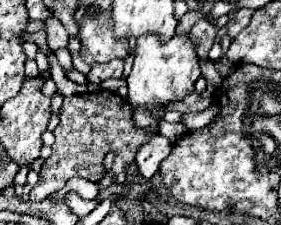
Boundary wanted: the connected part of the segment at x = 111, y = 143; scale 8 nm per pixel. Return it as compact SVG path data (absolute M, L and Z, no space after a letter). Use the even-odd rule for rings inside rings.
M111 92L105 96L97 94L75 94L63 100L61 106L61 122L55 128L55 144L53 154L45 160L41 172L39 172L39 182L31 190L31 202L41 202L49 194L57 192L59 188L65 186L65 182L73 176L97 182L105 176L103 168L103 158L107 152L114 151L115 159L111 172L115 172L117 184L122 184L126 180L125 168L135 160L137 150L147 144L155 134L149 132L149 128L137 128L133 122L133 108L127 104L125 98L119 98ZM101 136L101 142L99 142Z

